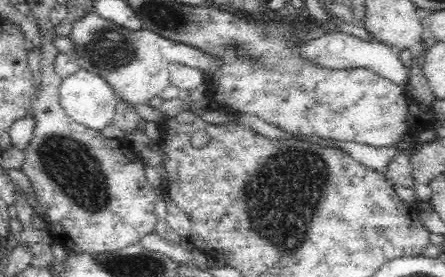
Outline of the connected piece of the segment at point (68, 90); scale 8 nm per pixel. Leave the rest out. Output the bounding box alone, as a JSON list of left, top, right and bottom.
[59,69,120,132]

